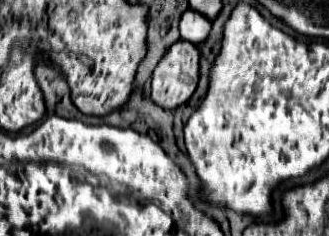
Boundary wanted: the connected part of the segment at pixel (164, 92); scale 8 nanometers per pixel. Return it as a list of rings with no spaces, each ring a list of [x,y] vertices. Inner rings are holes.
[[[176,41],[164,53],[164,57],[160,59],[160,63],[156,65],[156,69],[152,73],[152,87],[150,87],[150,97],[158,107],[172,111],[190,99],[190,95],[194,93],[194,89],[198,85],[198,59],[200,59],[200,53],[198,53],[196,45],[192,45],[190,41]],[[182,75],[186,75],[190,81],[184,83],[180,79]]]

